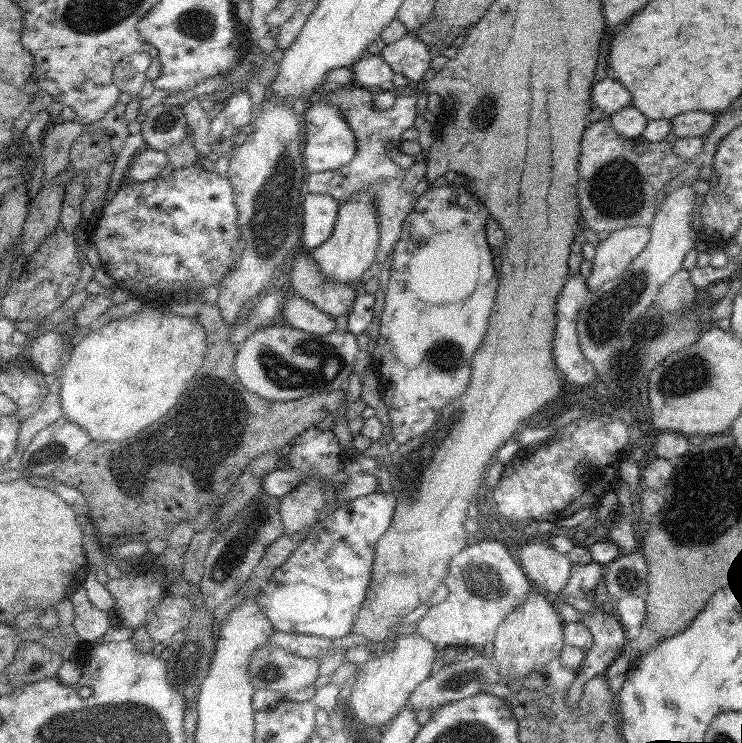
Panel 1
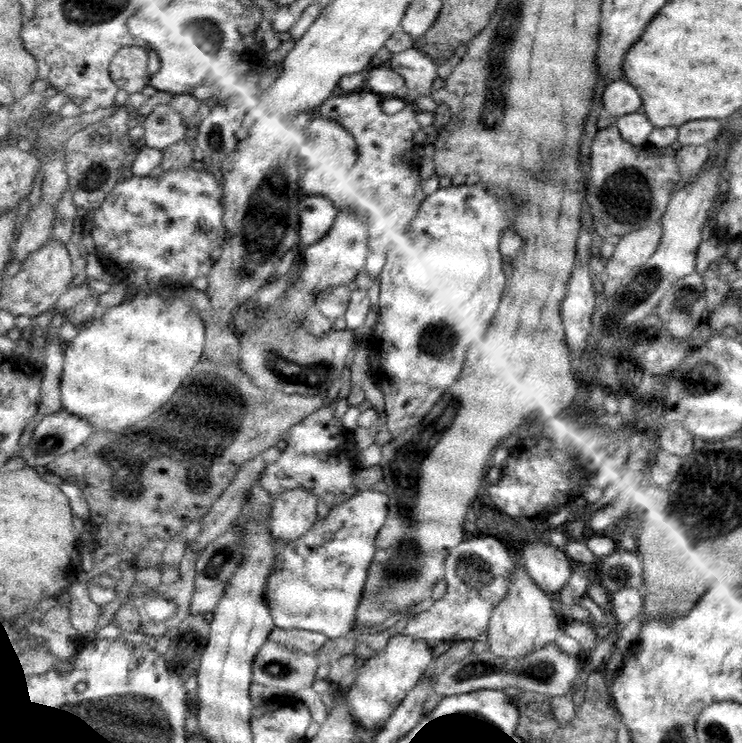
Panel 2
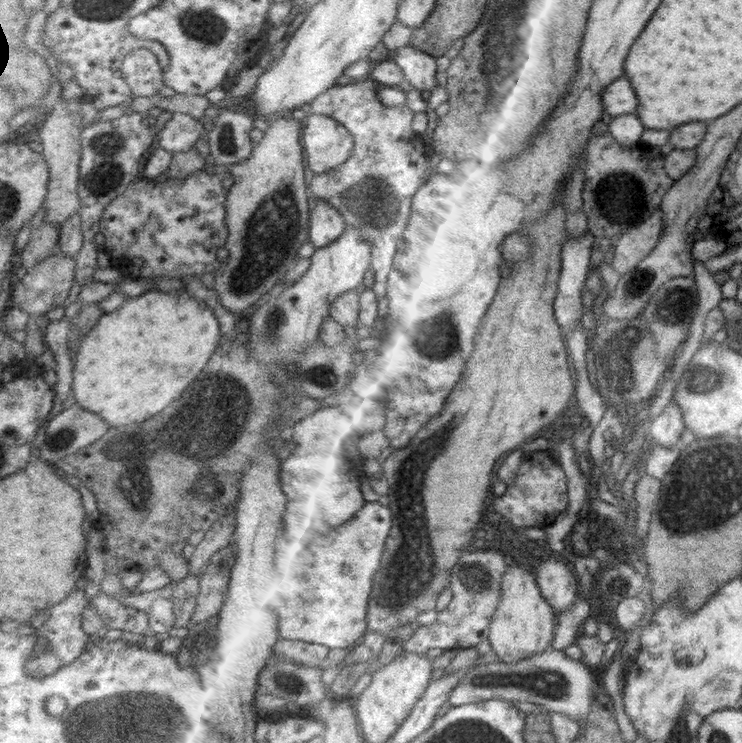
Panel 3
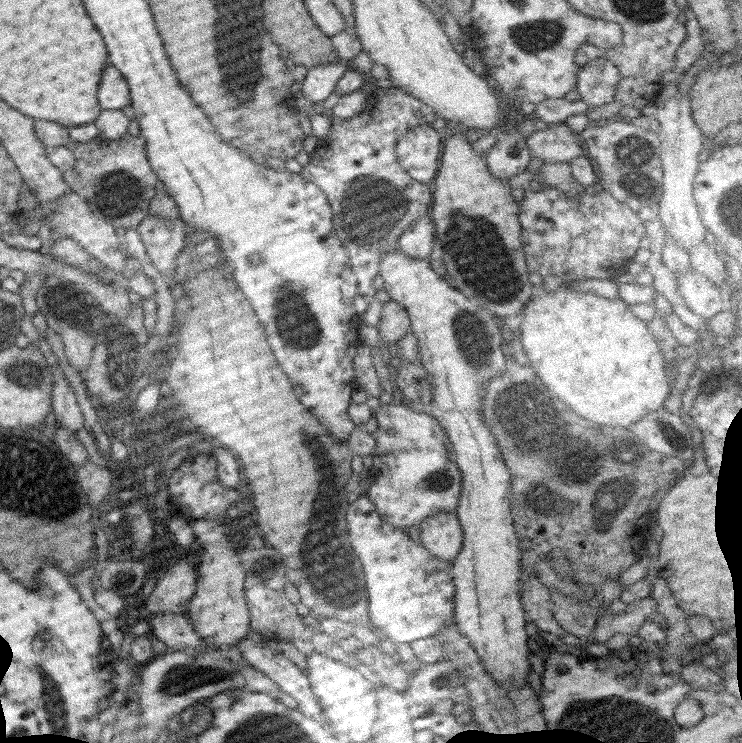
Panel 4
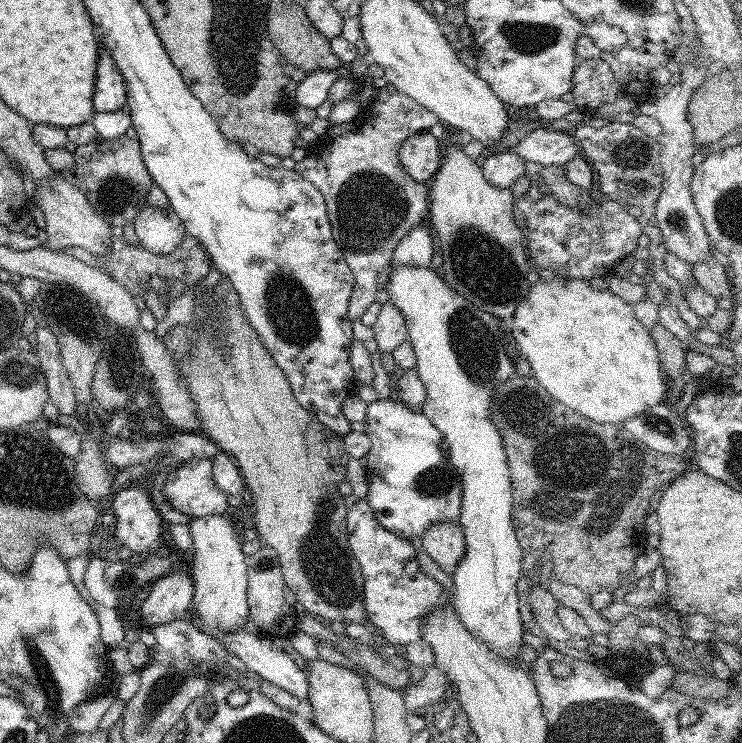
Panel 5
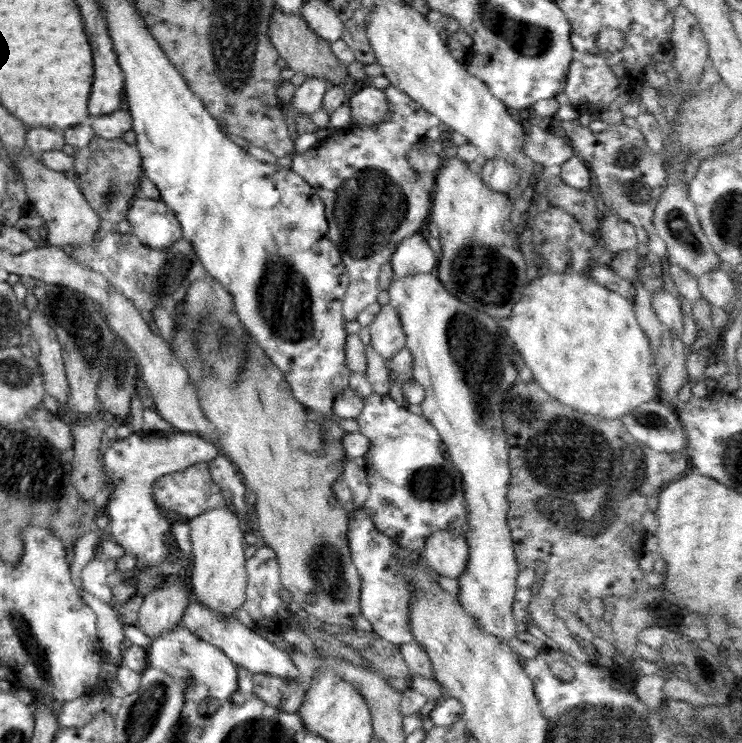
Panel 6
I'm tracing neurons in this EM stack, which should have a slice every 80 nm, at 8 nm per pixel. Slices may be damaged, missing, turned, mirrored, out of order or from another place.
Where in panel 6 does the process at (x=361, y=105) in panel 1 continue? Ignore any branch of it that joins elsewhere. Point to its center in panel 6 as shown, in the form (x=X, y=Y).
(x=373, y=199)

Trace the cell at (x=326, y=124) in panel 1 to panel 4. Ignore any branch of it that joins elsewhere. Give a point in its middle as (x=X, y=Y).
(x=418, y=151)

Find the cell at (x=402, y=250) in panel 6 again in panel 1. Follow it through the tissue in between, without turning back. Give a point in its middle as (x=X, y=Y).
(x=321, y=211)

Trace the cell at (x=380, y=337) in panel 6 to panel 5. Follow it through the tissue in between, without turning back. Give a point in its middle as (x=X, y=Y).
(x=389, y=332)

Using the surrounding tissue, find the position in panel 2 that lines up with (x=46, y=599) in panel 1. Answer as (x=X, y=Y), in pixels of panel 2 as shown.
(x=41, y=594)

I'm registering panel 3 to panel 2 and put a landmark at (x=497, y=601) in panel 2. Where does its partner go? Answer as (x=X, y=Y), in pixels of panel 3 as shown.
(x=499, y=612)

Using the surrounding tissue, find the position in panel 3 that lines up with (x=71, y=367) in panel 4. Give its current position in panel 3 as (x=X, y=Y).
(x=667, y=373)

